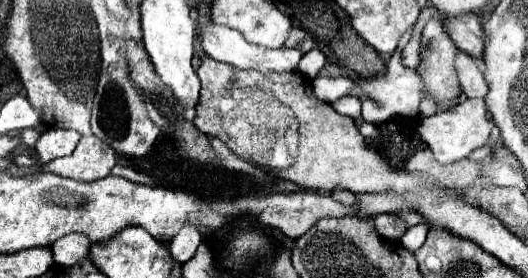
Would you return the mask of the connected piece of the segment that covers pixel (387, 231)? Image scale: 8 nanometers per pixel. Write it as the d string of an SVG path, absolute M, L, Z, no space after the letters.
M389 213L389 215L377 215L377 217L373 217L371 221L373 221L377 233L379 233L381 237L385 237L385 239L391 239L391 241L401 239L403 233L407 231L407 227L403 225L403 221L401 221L399 217L391 215L391 213Z

